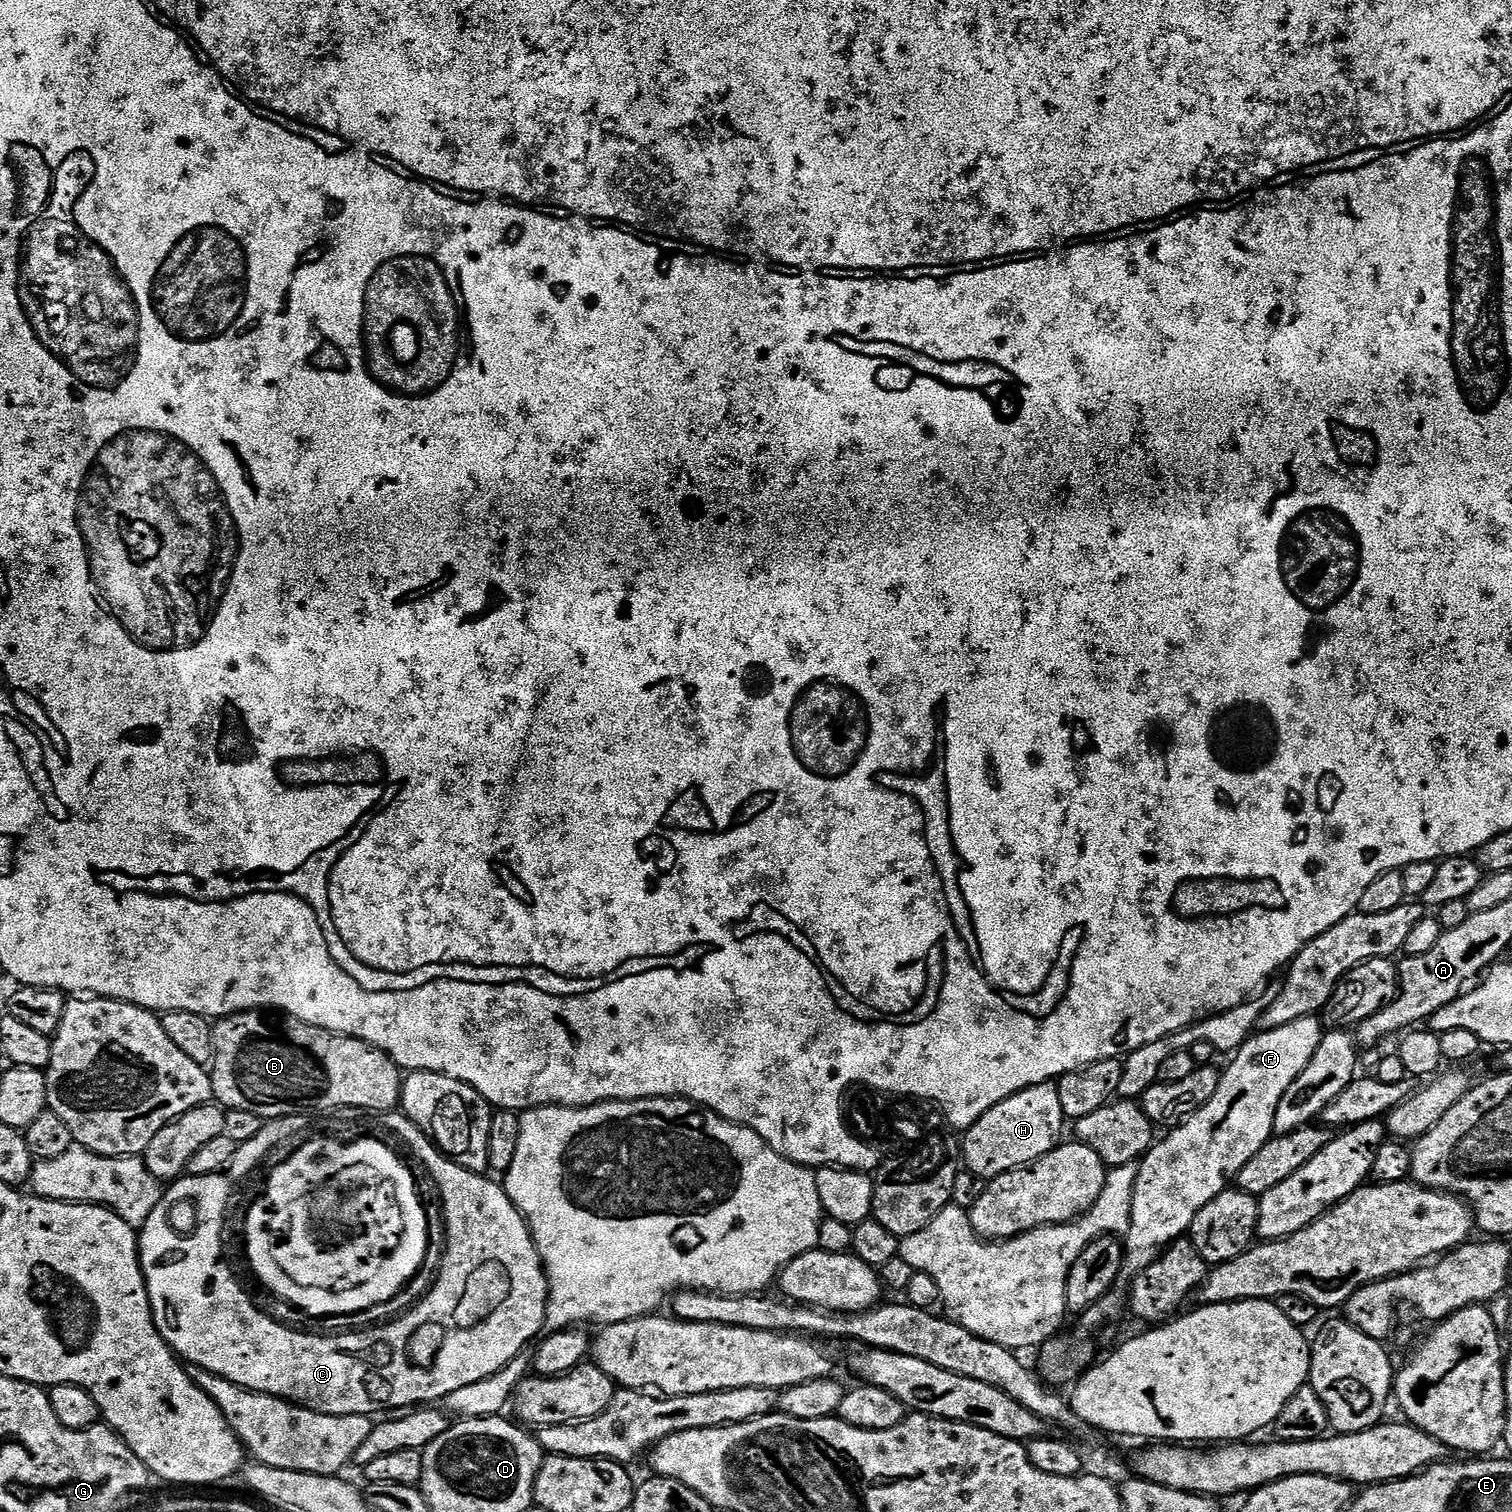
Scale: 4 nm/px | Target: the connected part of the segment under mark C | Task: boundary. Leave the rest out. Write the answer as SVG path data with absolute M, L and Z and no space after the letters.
M393 1110L385 1112L379 1117L380 1124L388 1132L393 1132L400 1140L408 1143L408 1148L424 1163L426 1171L432 1175L436 1188L440 1191L440 1200L444 1203L444 1257L440 1260L440 1277L432 1284L432 1289L405 1314L397 1320L389 1319L381 1323L380 1328L372 1332L356 1330L348 1332L345 1336L307 1336L296 1328L287 1328L279 1324L272 1316L259 1312L252 1305L250 1297L244 1293L244 1288L232 1277L232 1272L220 1261L220 1239L224 1236L224 1215L228 1212L228 1199L232 1196L232 1180L228 1174L215 1172L209 1176L183 1175L178 1180L173 1180L163 1189L158 1206L154 1206L154 1212L150 1218L146 1218L144 1227L138 1232L138 1251L140 1253L140 1269L144 1272L144 1284L148 1288L148 1301L152 1307L152 1321L160 1332L168 1347L181 1361L187 1362L193 1368L201 1368L215 1376L226 1378L243 1388L249 1388L252 1392L261 1392L271 1396L280 1396L284 1400L291 1400L293 1404L300 1404L303 1408L309 1408L322 1414L338 1414L339 1416L370 1416L372 1412L381 1411L386 1407L411 1407L426 1406L431 1402L441 1401L462 1387L471 1383L480 1382L490 1378L518 1355L522 1349L531 1345L537 1339L536 1334L545 1325L544 1314L548 1305L548 1280L544 1277L544 1265L540 1263L540 1255L536 1249L536 1243L532 1241L532 1232L524 1220L524 1216L510 1202L510 1198L504 1192L499 1183L487 1180L487 1175L479 1172L471 1172L462 1166L458 1166L448 1159L432 1142L432 1138L420 1129L410 1117L403 1111Z

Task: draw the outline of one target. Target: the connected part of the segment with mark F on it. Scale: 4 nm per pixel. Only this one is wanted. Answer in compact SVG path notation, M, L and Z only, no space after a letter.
M1319 1015L1307 1016L1306 1018L1298 1018L1298 1022L1286 1022L1286 1026L1278 1026L1269 1032L1257 1031L1249 1036L1240 1049L1231 1057L1232 1060L1228 1064L1228 1069L1223 1069L1220 1081L1218 1082L1218 1090L1214 1090L1214 1098L1210 1098L1210 1102L1206 1102L1206 1106L1202 1106L1192 1116L1184 1119L1182 1124L1176 1125L1167 1133L1165 1140L1157 1139L1152 1147L1144 1153L1139 1161L1140 1169L1138 1170L1138 1178L1134 1186L1134 1198L1132 1199L1132 1213L1130 1214L1130 1226L1122 1237L1122 1247L1124 1249L1124 1261L1120 1267L1119 1283L1124 1286L1131 1285L1138 1274L1142 1274L1142 1270L1146 1270L1146 1266L1150 1266L1150 1262L1157 1260L1168 1245L1173 1244L1175 1240L1181 1239L1191 1229L1194 1218L1198 1214L1198 1210L1202 1210L1202 1206L1206 1206L1206 1202L1210 1202L1218 1194L1222 1194L1235 1181L1238 1170L1242 1170L1242 1166L1246 1166L1246 1162L1250 1162L1250 1158L1254 1158L1254 1154L1258 1154L1258 1150L1262 1150L1262 1146L1266 1146L1266 1142L1271 1140L1274 1133L1274 1114L1278 1102L1282 1098L1282 1094L1286 1094L1286 1090L1290 1090L1290 1086L1294 1082L1294 1078L1298 1078L1298 1074L1302 1074L1302 1070L1306 1070L1306 1066L1310 1062L1310 1058L1314 1058L1314 1050L1318 1050L1318 1046L1322 1042L1326 1028L1322 1023Z

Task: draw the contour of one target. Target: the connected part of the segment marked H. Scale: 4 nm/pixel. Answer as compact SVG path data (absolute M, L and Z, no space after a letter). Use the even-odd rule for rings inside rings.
M1049 1082L1030 1086L998 1102L998 1106L986 1110L974 1126L967 1128L962 1136L963 1167L986 1182L1004 1172L1023 1168L1061 1143L1060 1131L1064 1124L1066 1117L1062 1114L1062 1102L1058 1102L1056 1084Z

